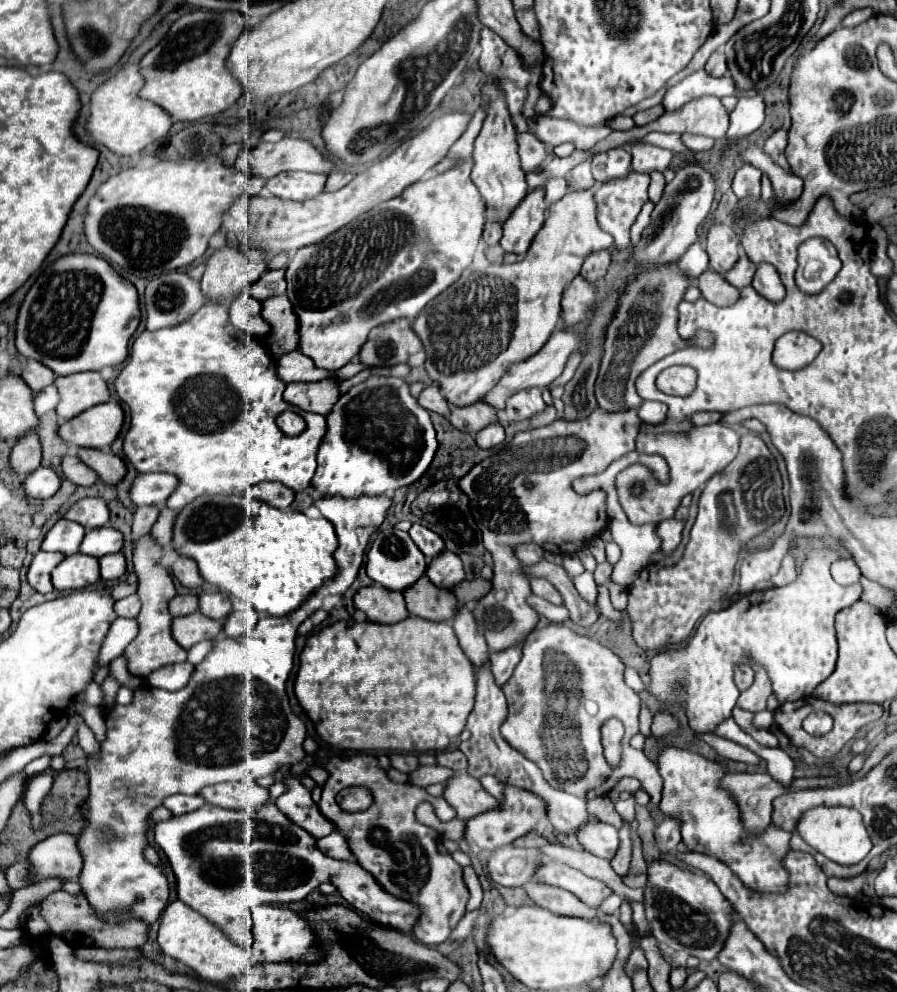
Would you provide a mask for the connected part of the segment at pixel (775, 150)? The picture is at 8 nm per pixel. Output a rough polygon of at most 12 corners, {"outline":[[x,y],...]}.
{"outline":[[787,129],[775,131],[765,141],[765,151],[783,169],[789,169],[785,159]]}

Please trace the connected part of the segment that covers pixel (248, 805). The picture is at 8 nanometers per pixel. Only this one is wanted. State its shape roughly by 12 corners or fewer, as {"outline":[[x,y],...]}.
{"outline":[[255,781],[209,785],[207,803],[225,809],[257,809],[269,791]]}

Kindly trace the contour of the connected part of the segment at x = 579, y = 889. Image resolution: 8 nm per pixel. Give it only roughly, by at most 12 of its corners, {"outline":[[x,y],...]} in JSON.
{"outline":[[557,861],[533,881],[563,887],[595,909],[613,893],[607,883]]}

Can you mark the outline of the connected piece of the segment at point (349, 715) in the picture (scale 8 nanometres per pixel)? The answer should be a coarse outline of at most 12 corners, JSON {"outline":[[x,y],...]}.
{"outline":[[335,621],[295,695],[337,749],[443,751],[475,675],[451,623]]}

